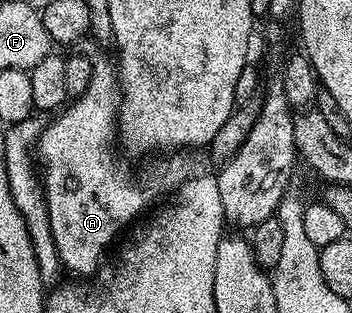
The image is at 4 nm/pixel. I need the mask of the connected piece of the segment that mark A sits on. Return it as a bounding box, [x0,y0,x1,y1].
[37,67,197,278]

